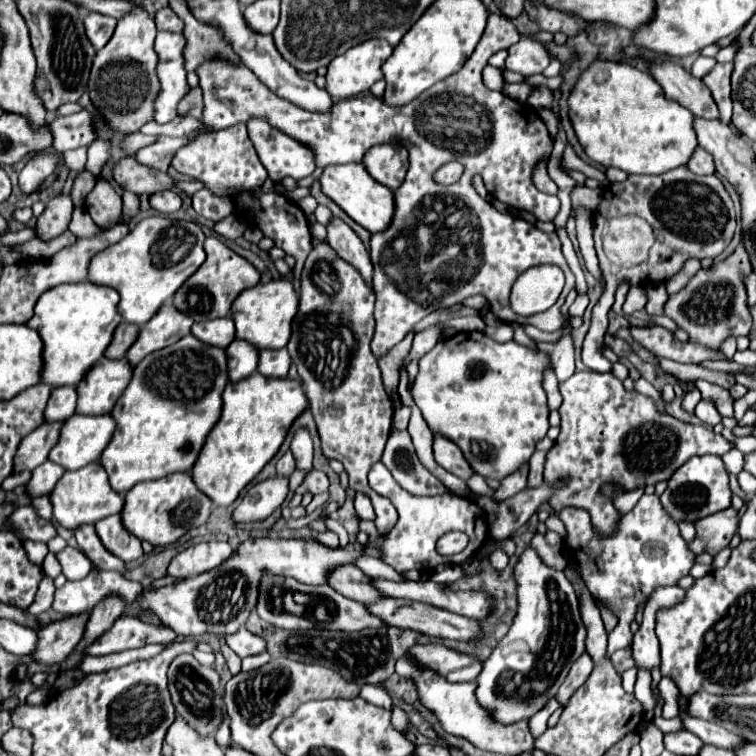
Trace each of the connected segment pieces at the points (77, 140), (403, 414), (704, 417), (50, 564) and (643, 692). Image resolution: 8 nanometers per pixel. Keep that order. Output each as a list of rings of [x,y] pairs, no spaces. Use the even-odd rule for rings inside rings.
[[[80,111],[68,117],[54,117],[50,125],[54,133],[52,147],[59,153],[81,146],[89,147],[98,139],[94,117],[88,111]]]
[[[402,406],[395,409],[392,418],[392,429],[405,430],[407,429],[409,419],[411,415],[411,409],[406,406]]]
[[[700,399],[700,403],[696,405],[694,413],[704,425],[710,425],[710,427],[714,427],[714,425],[722,421],[722,415],[718,413],[716,403],[712,399]]]
[[[48,553],[48,555],[46,555],[46,559],[44,559],[44,563],[42,563],[42,569],[44,569],[44,573],[46,573],[48,577],[52,577],[52,579],[56,579],[56,577],[62,573],[62,567],[60,567],[60,563],[58,563],[58,559],[56,559],[54,553]]]
[[[638,667],[637,669],[637,680],[634,686],[634,695],[642,703],[644,709],[644,720],[642,727],[646,724],[646,720],[649,720],[654,715],[655,700],[652,697],[650,690],[652,677],[649,670]]]

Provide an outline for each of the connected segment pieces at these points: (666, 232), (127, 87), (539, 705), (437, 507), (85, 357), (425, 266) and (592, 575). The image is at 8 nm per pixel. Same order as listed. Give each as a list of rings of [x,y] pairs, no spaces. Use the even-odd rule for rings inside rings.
[[[676,167],[676,171],[668,171],[664,175],[656,177],[646,177],[646,175],[630,175],[624,183],[612,183],[604,189],[602,201],[598,209],[594,211],[594,241],[596,241],[596,253],[600,259],[600,269],[606,281],[606,289],[600,297],[600,301],[592,309],[592,321],[590,321],[590,331],[584,339],[582,347],[582,363],[592,369],[592,371],[610,371],[612,363],[602,357],[600,349],[604,345],[604,333],[608,329],[608,311],[614,303],[616,289],[620,281],[630,281],[630,285],[648,285],[648,283],[662,283],[670,277],[674,277],[682,265],[688,259],[714,259],[718,257],[732,241],[736,231],[736,211],[734,203],[730,199],[730,193],[722,185],[722,181],[716,175],[694,175],[688,171],[688,167]],[[680,187],[696,187],[696,195],[680,191]],[[616,215],[640,215],[644,217],[652,227],[656,235],[656,243],[650,251],[648,261],[624,269],[614,263],[608,263],[604,259],[602,251],[602,229],[608,223],[608,219]]]
[[[136,7],[132,15],[124,15],[124,19],[118,19],[112,39],[94,57],[88,93],[92,103],[100,109],[100,113],[116,131],[132,133],[152,121],[154,99],[160,91],[160,83],[156,77],[158,59],[154,51],[154,37],[154,19],[150,19],[146,9]]]
[[[532,547],[516,563],[514,579],[518,583],[518,615],[476,677],[478,703],[488,707],[500,723],[518,723],[544,709],[556,697],[570,665],[586,651],[586,627],[570,579],[562,571],[546,567]]]
[[[384,463],[372,465],[372,471],[368,474],[368,482],[372,489],[392,501],[398,515],[400,515],[400,519],[397,520],[390,533],[382,535],[376,541],[376,547],[382,549],[382,553],[384,553],[384,563],[392,565],[398,573],[404,573],[404,571],[410,571],[410,569],[432,571],[432,569],[436,569],[438,565],[444,565],[444,563],[468,561],[470,557],[476,555],[476,551],[486,541],[486,535],[488,535],[486,513],[480,511],[480,507],[476,507],[476,503],[472,503],[470,499],[460,497],[460,495],[452,495],[452,493],[430,495],[430,497],[412,495],[396,483],[396,479],[390,475],[390,471],[384,467]],[[452,529],[462,529],[470,537],[470,541],[460,555],[442,557],[442,555],[438,555],[438,551],[434,551],[434,545],[442,535],[450,533]]]
[[[92,281],[70,283],[46,291],[36,307],[28,327],[38,329],[44,341],[44,383],[52,385],[76,385],[86,371],[104,355],[112,341],[114,329],[122,323],[118,313],[120,295],[112,287],[96,285]]]
[[[492,13],[474,55],[464,67],[404,107],[388,107],[374,95],[358,95],[334,103],[332,111],[326,113],[308,111],[280,99],[242,63],[208,59],[196,69],[204,91],[202,123],[206,123],[210,131],[248,123],[248,119],[266,119],[278,131],[310,147],[316,155],[316,167],[346,163],[346,147],[364,149],[390,141],[408,145],[410,171],[394,191],[396,211],[392,223],[388,229],[372,233],[370,237],[376,296],[372,353],[376,357],[382,357],[400,343],[428,313],[440,307],[460,305],[478,293],[488,299],[492,313],[502,321],[528,323],[542,331],[558,331],[564,325],[560,307],[570,289],[574,289],[574,275],[560,251],[558,235],[542,233],[528,221],[514,221],[512,215],[496,211],[492,203],[484,201],[470,185],[472,175],[482,175],[494,199],[510,207],[522,207],[534,213],[538,221],[551,222],[560,211],[558,197],[538,191],[532,183],[534,167],[538,161],[548,161],[548,153],[552,153],[552,139],[544,121],[528,103],[494,93],[482,83],[482,69],[488,59],[500,49],[518,43],[518,39],[520,33],[516,25],[508,17]],[[448,161],[460,161],[464,175],[458,183],[444,187],[434,183],[432,173]],[[504,259],[508,259],[508,263],[504,263]],[[544,263],[558,265],[564,271],[564,291],[554,307],[532,317],[522,317],[514,313],[508,303],[512,283],[532,265]],[[428,271],[436,275],[434,285],[422,287],[422,273]]]
[[[642,495],[638,507],[634,507],[622,521],[616,525],[616,533],[602,537],[590,523],[588,511],[566,507],[560,513],[560,519],[566,525],[566,549],[572,559],[578,559],[582,567],[582,579],[588,591],[602,599],[616,615],[618,627],[608,633],[608,655],[616,649],[632,647],[630,621],[638,607],[642,607],[650,593],[664,585],[676,585],[676,581],[694,565],[694,553],[688,549],[686,541],[680,535],[678,523],[664,511],[660,499],[652,495]]]

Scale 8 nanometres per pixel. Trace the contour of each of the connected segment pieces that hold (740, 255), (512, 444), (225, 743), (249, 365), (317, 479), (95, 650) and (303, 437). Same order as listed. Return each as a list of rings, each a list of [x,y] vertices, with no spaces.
[[[740,243],[736,251],[722,263],[716,263],[708,269],[700,269],[690,283],[676,295],[670,295],[664,313],[666,317],[674,319],[688,335],[690,341],[698,341],[708,347],[720,347],[720,343],[732,335],[734,323],[740,323],[740,335],[748,335],[752,327],[752,317],[748,313],[746,303],[746,289],[742,283],[742,277],[752,271],[748,253],[744,245]]]
[[[472,331],[456,333],[454,337],[440,341],[418,361],[418,367],[420,371],[412,387],[414,403],[422,411],[428,427],[434,433],[452,439],[462,449],[466,461],[470,461],[470,467],[478,475],[500,481],[504,475],[510,475],[528,463],[536,451],[536,443],[544,439],[550,429],[550,409],[546,405],[546,391],[542,387],[544,371],[552,369],[548,353],[522,347],[516,341],[498,343],[480,331]]]
[[[225,712],[224,720],[220,724],[217,731],[216,741],[222,748],[226,748],[230,745],[230,736],[231,736],[230,717]]]
[[[236,339],[226,347],[226,353],[228,353],[230,381],[244,379],[256,371],[256,363],[258,363],[256,347],[248,347],[248,343],[240,343],[240,339]]]
[[[312,469],[306,477],[304,477],[304,481],[302,481],[302,493],[300,495],[304,495],[304,493],[312,493],[312,495],[320,495],[320,493],[324,493],[324,491],[328,491],[330,482],[327,475],[324,475],[322,471],[316,471],[316,469]]]
[[[118,617],[110,631],[100,635],[84,649],[84,655],[108,655],[126,649],[138,649],[148,643],[172,643],[176,635],[168,627],[144,625],[140,619]]]
[[[300,429],[294,435],[292,447],[290,447],[294,459],[296,459],[296,469],[310,471],[312,469],[312,437],[306,429]]]

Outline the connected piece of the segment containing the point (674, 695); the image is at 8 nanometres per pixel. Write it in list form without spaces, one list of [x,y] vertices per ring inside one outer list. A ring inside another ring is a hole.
[[[662,677],[662,679],[660,679],[660,683],[658,683],[658,689],[660,689],[662,697],[664,697],[664,709],[662,709],[662,717],[664,717],[664,719],[678,717],[678,697],[680,697],[678,687],[672,683],[672,679]]]

